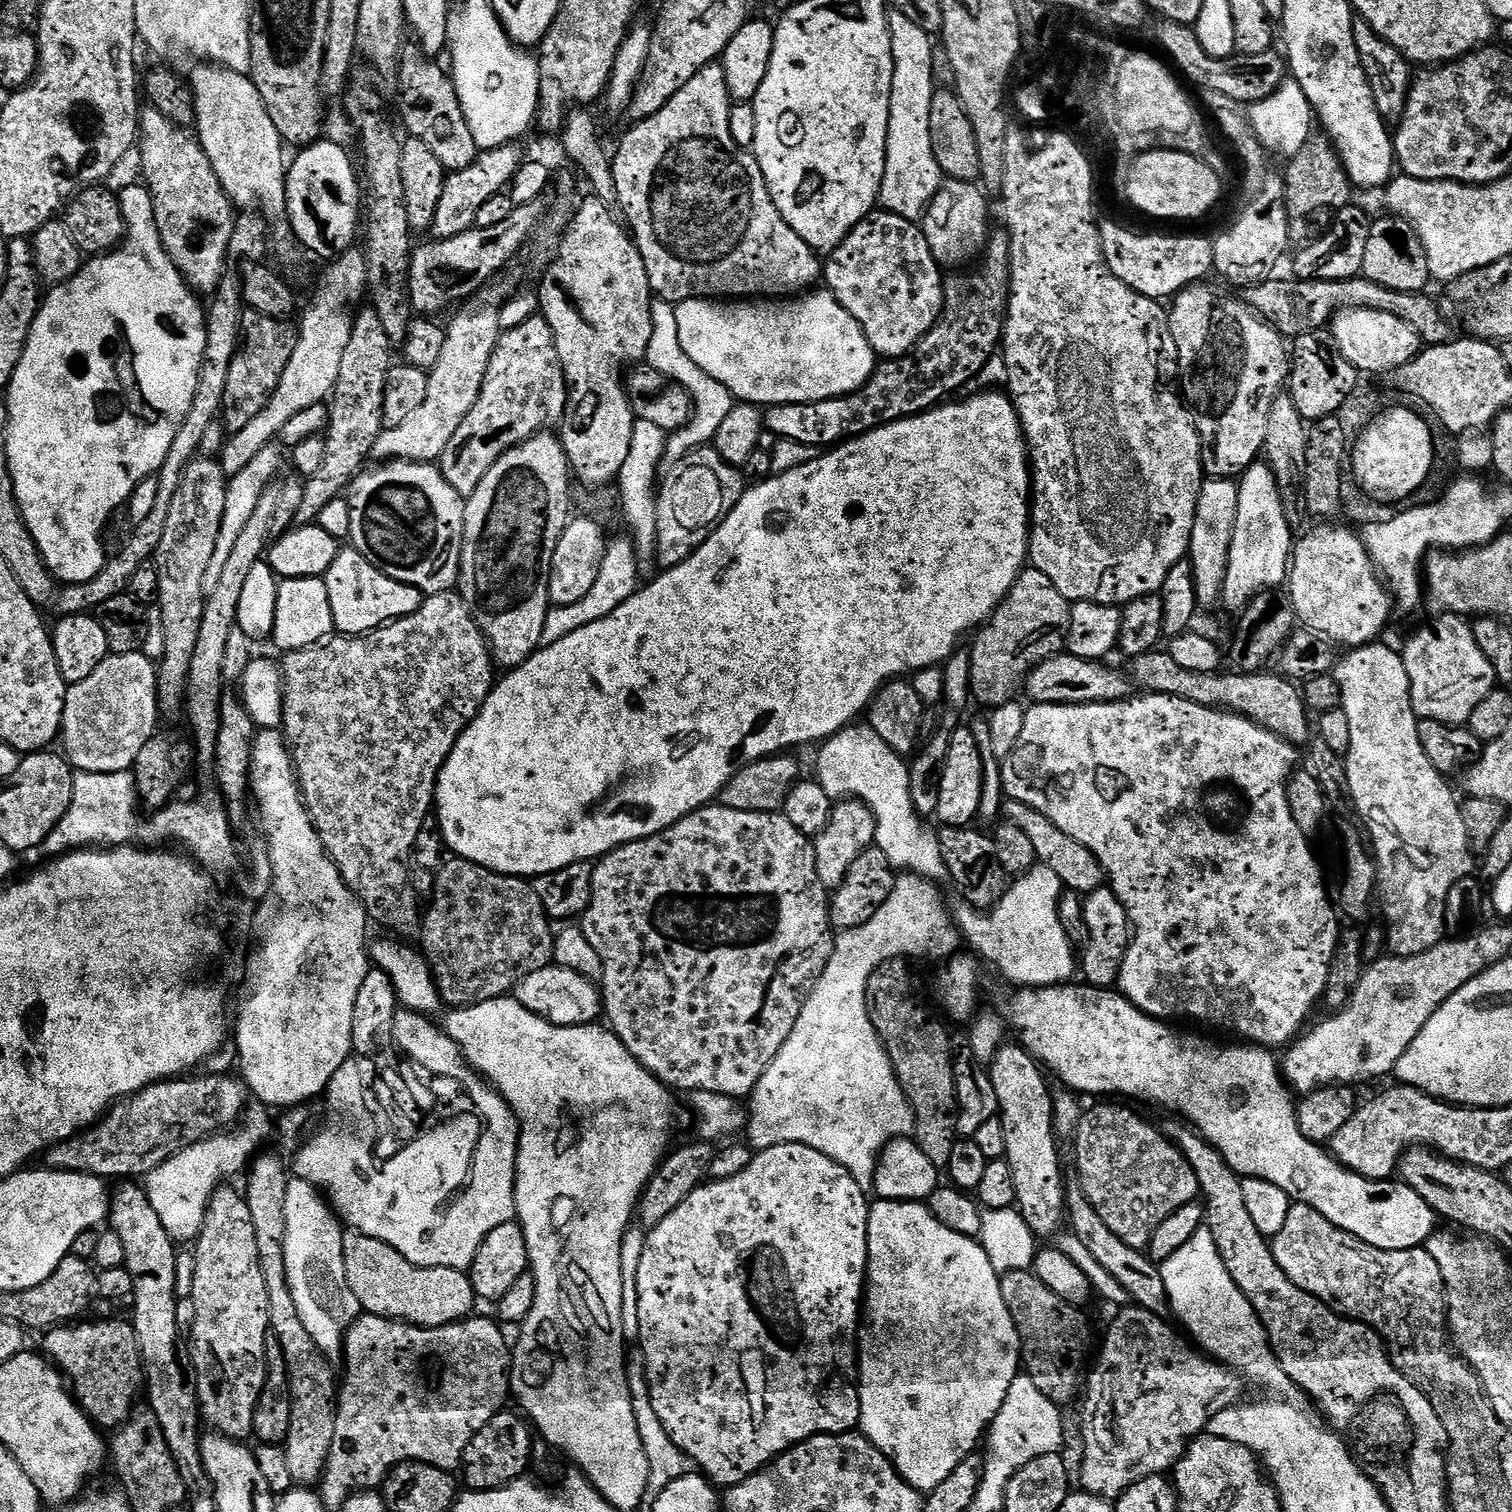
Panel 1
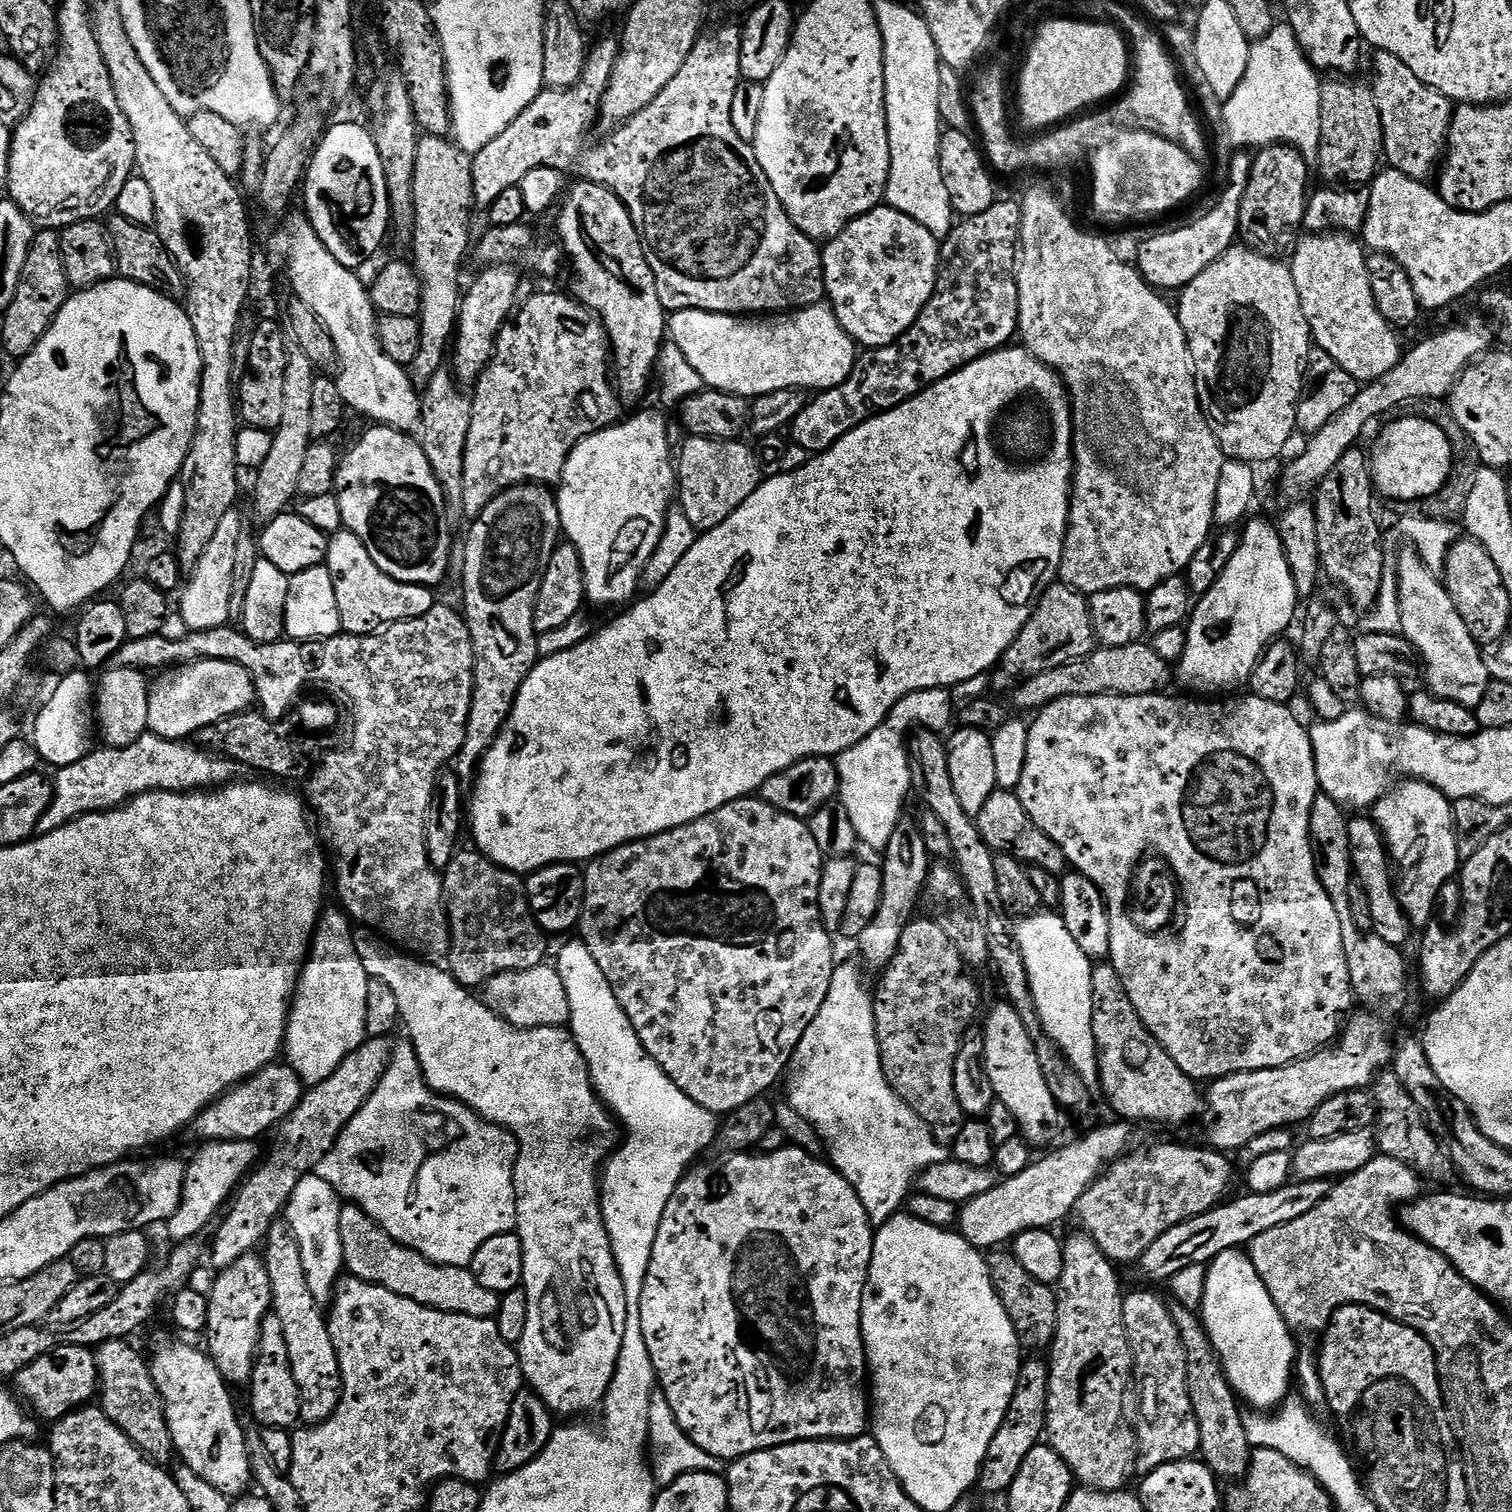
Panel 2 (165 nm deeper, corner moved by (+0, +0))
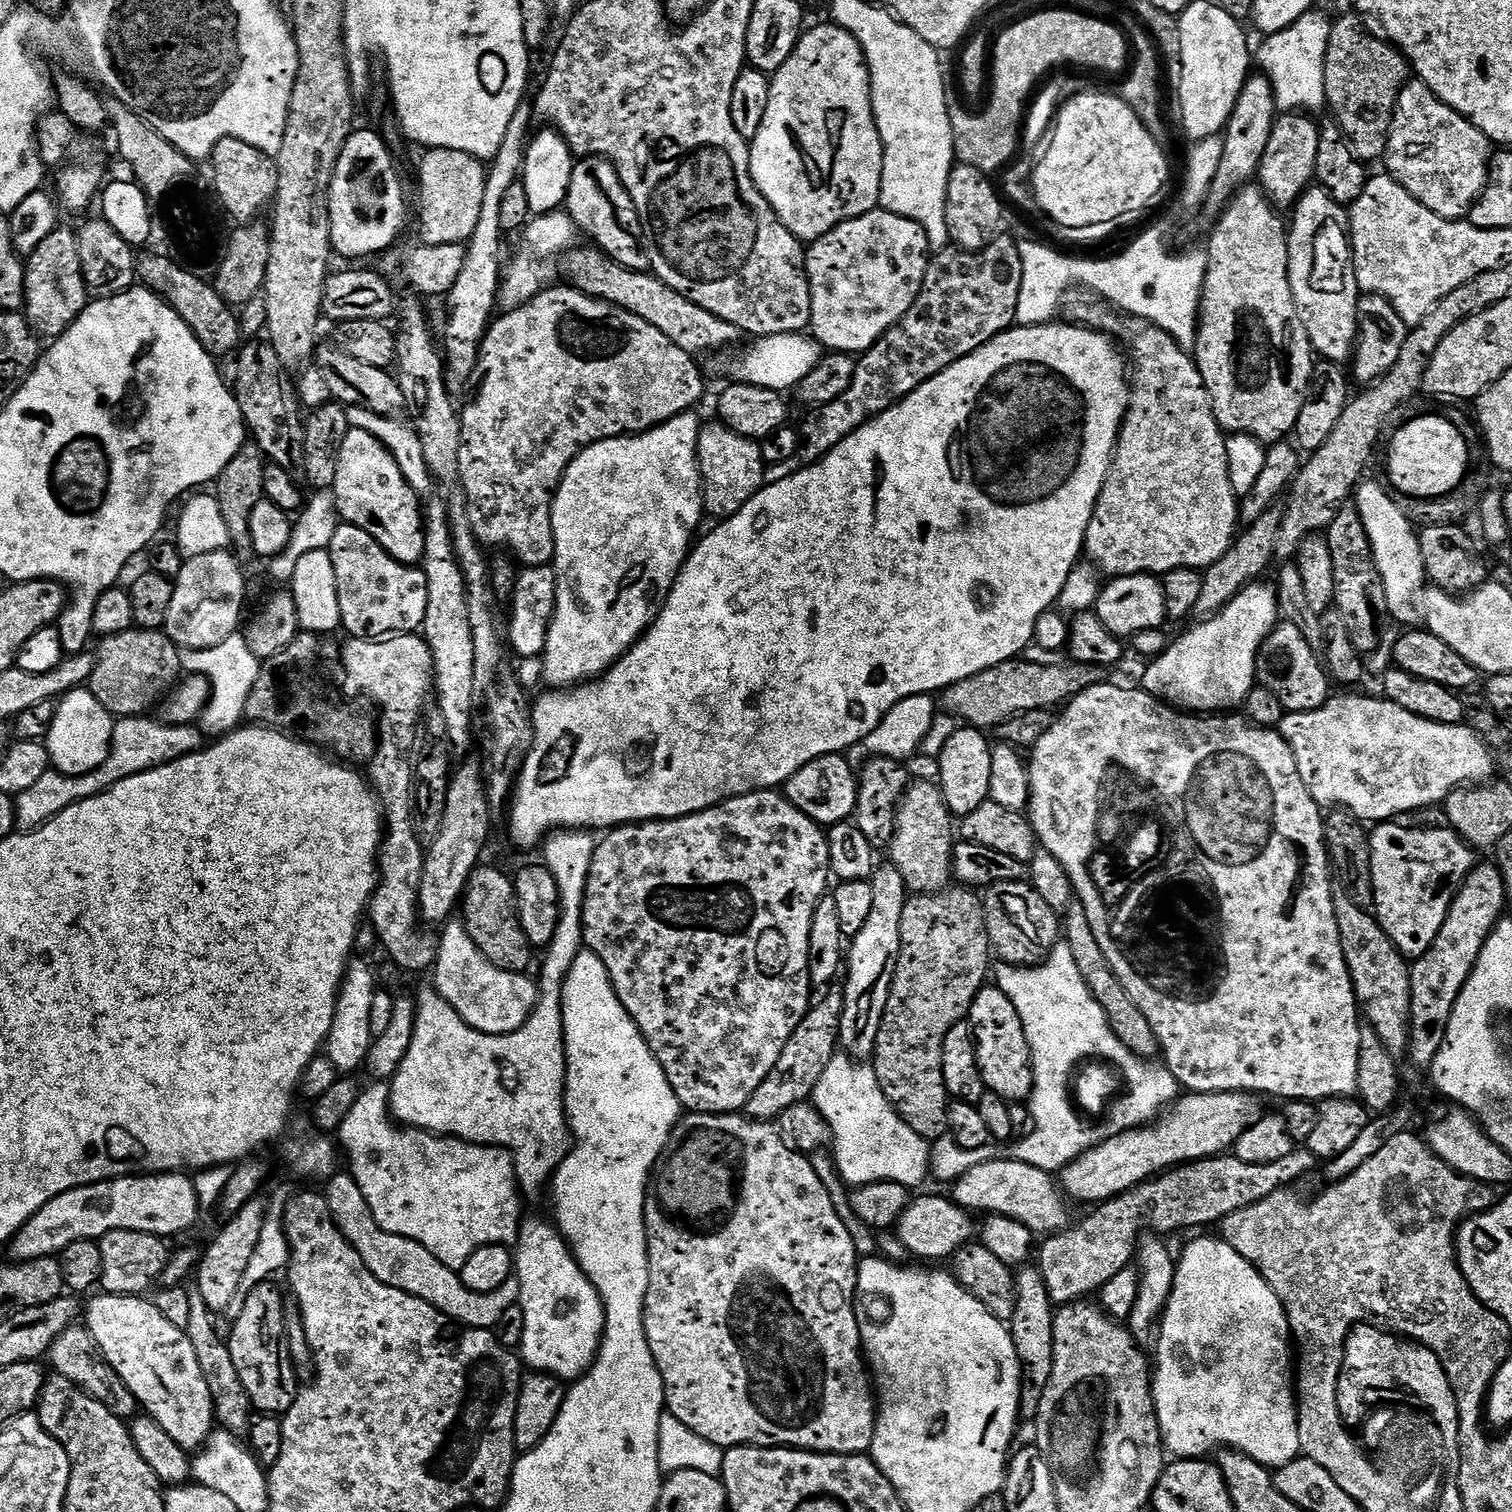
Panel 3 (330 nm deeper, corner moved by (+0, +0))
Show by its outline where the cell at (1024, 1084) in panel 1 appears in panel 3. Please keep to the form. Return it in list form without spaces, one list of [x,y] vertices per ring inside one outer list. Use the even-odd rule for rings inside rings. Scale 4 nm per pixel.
[[[985,986],[974,998],[970,1019],[976,1035],[976,1057],[985,1089],[1009,1102],[1027,1101],[1034,1091],[1032,1055],[1022,1018],[1018,1018],[1018,1010],[1014,1010],[1014,1002],[1010,1002],[1000,988]]]

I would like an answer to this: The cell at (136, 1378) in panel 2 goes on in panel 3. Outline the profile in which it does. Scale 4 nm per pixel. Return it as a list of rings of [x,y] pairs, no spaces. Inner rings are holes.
[[[77,1322],[71,1328],[67,1328],[54,1342],[46,1360],[47,1363],[52,1363],[51,1371],[55,1375],[66,1378],[86,1395],[102,1402],[102,1406],[106,1406],[106,1410],[114,1413],[119,1420],[128,1422],[137,1415],[138,1405],[134,1394],[130,1394],[130,1386],[126,1386],[126,1382],[122,1382],[122,1378],[118,1378],[115,1370],[104,1361],[100,1347],[94,1342],[94,1338],[83,1323]]]

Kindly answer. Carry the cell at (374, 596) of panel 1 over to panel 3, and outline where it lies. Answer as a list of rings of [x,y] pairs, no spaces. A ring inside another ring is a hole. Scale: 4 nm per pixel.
[[[343,522],[337,523],[334,538],[330,538],[327,552],[330,554],[330,562],[334,562],[340,622],[343,631],[348,631],[349,637],[358,640],[382,640],[397,634],[416,634],[423,629],[428,597],[423,567],[398,562],[380,543],[370,538],[366,530]]]

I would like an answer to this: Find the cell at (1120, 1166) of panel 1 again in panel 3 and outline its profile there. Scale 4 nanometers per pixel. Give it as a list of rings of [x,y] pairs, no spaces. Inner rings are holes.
[[[1296,1146],[1290,1154],[1286,1154],[1286,1158],[1278,1158],[1278,1162],[1266,1162],[1265,1164],[1247,1164],[1238,1159],[1235,1154],[1225,1155],[1223,1158],[1209,1158],[1206,1160],[1193,1160],[1183,1166],[1177,1166],[1153,1179],[1145,1180],[1144,1183],[1138,1185],[1137,1188],[1132,1188],[1128,1192],[1124,1192],[1121,1196],[1116,1196],[1112,1200],[1105,1200],[1102,1204],[1097,1204],[1091,1209],[1092,1212],[1088,1217],[1085,1218],[1081,1224],[1073,1223],[1071,1226],[1064,1229],[1063,1232],[1059,1234],[1052,1234],[1047,1237],[1048,1240],[1044,1245],[1039,1245],[1038,1248],[1038,1260],[1040,1256],[1040,1261],[1038,1261],[1038,1267],[1042,1278],[1046,1282],[1046,1290],[1050,1294],[1053,1305],[1063,1306],[1065,1304],[1074,1304],[1083,1301],[1085,1298],[1091,1294],[1099,1293],[1102,1286],[1106,1286],[1106,1282],[1110,1282],[1110,1278],[1114,1278],[1114,1274],[1118,1274],[1118,1270],[1129,1267],[1133,1263],[1134,1257],[1138,1252],[1138,1241],[1141,1239],[1142,1233],[1147,1230],[1152,1234],[1165,1234],[1164,1232],[1180,1232],[1183,1228],[1200,1228],[1203,1224],[1212,1224],[1212,1226],[1219,1225],[1220,1221],[1224,1217],[1234,1214],[1238,1210],[1243,1208],[1249,1208],[1254,1206],[1258,1202],[1262,1202],[1266,1198],[1270,1198],[1270,1194],[1275,1192],[1282,1192],[1293,1187],[1292,1183],[1295,1180],[1300,1180],[1303,1176],[1308,1176],[1312,1171],[1315,1170],[1316,1164],[1318,1164],[1318,1158],[1315,1154],[1310,1151],[1307,1146]]]

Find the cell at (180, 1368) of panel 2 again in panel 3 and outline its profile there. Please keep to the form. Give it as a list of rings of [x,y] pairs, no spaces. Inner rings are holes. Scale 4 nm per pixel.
[[[100,1294],[97,1300],[86,1304],[86,1327],[100,1347],[104,1361],[115,1370],[118,1378],[122,1378],[122,1382],[126,1382],[126,1386],[130,1386],[130,1394],[134,1394],[137,1405],[156,1420],[178,1446],[195,1454],[207,1444],[214,1431],[216,1415],[212,1409],[210,1386],[206,1386],[206,1378],[202,1378],[202,1366],[198,1366],[198,1354],[194,1354],[187,1331],[166,1322],[166,1318],[158,1314],[155,1303],[144,1299],[148,1298]]]

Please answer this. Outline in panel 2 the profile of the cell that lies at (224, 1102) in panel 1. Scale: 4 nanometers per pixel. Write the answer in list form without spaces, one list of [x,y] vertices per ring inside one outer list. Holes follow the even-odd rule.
[[[273,1062],[209,1104],[191,1124],[191,1131],[196,1131],[202,1142],[259,1141],[259,1136],[271,1133],[292,1113],[294,1106],[302,1102],[305,1091],[304,1081],[287,1062]]]

